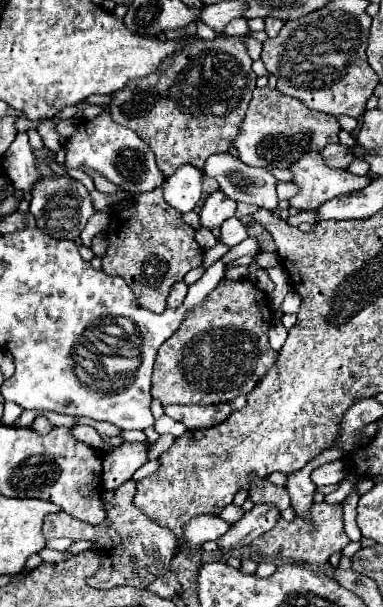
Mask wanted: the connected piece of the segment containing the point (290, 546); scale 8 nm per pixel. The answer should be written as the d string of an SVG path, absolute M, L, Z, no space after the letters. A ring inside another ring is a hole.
M314 503L312 509L312 525L316 525L314 529L308 529L308 521L304 519L294 519L294 521L284 521L278 519L276 527L270 529L268 533L264 533L262 537L252 541L252 549L262 555L262 557L288 557L288 559L300 559L306 563L318 563L324 565L328 563L328 557L340 549L344 549L350 539L344 533L344 521L342 521L342 507L340 505L328 505L328 503ZM312 531L312 533L310 533Z

